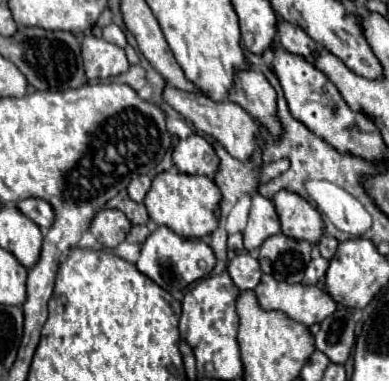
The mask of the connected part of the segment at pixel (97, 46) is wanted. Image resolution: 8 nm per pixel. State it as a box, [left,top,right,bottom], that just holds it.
[80,34,130,80]

